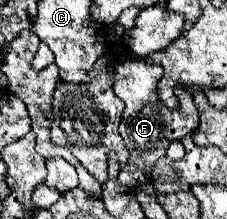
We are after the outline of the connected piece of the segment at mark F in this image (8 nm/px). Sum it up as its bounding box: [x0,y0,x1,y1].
[113,56,199,190]

